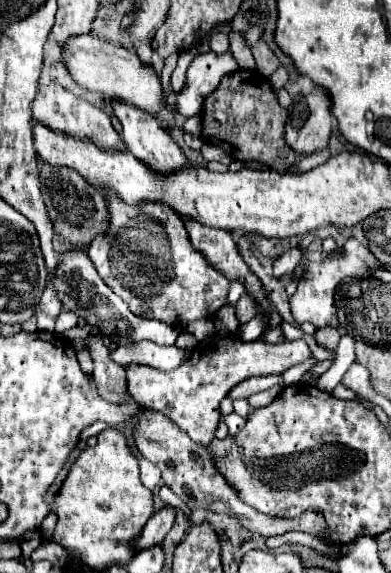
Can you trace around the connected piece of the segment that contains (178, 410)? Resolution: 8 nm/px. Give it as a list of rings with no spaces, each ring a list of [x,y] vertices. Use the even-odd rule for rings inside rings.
[[[211,337],[199,343],[191,351],[191,357],[177,369],[163,372],[149,365],[130,364],[125,370],[128,391],[141,406],[161,411],[171,421],[175,421],[195,443],[207,447],[221,417],[219,403],[233,385],[251,375],[283,373],[291,365],[301,363],[309,357],[309,345],[303,339],[273,345],[267,341],[245,343],[239,337]]]

